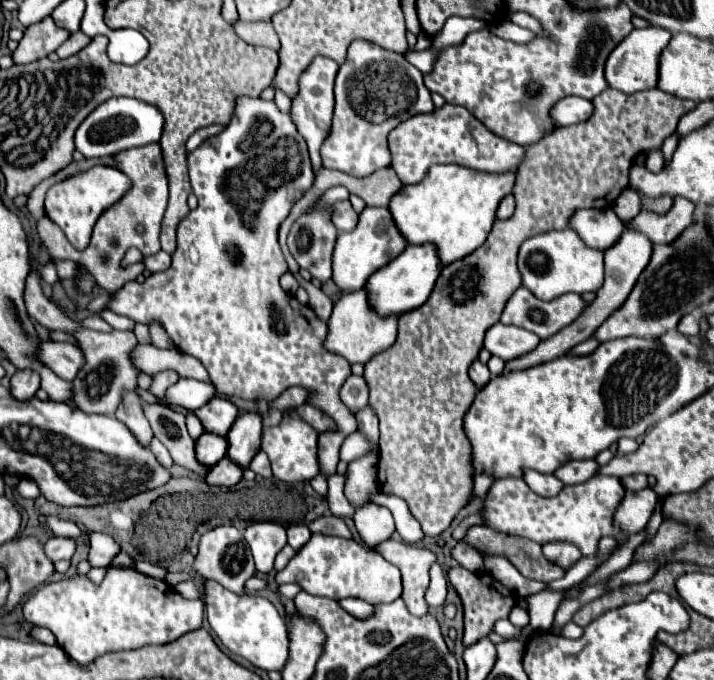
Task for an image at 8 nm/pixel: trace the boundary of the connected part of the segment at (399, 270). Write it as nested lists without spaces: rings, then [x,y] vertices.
[[[408,245],[402,251],[402,255],[398,255],[392,263],[388,263],[388,267],[376,271],[364,285],[370,307],[380,317],[402,315],[412,309],[418,309],[428,299],[440,269],[442,269],[442,265],[436,259],[436,251],[432,245]]]

